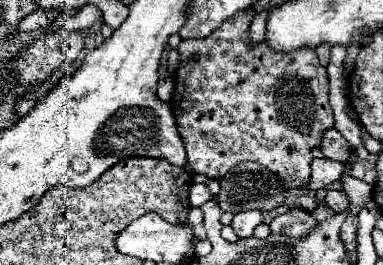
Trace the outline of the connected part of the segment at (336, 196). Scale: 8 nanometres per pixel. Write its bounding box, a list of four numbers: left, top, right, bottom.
[326,189,348,213]

